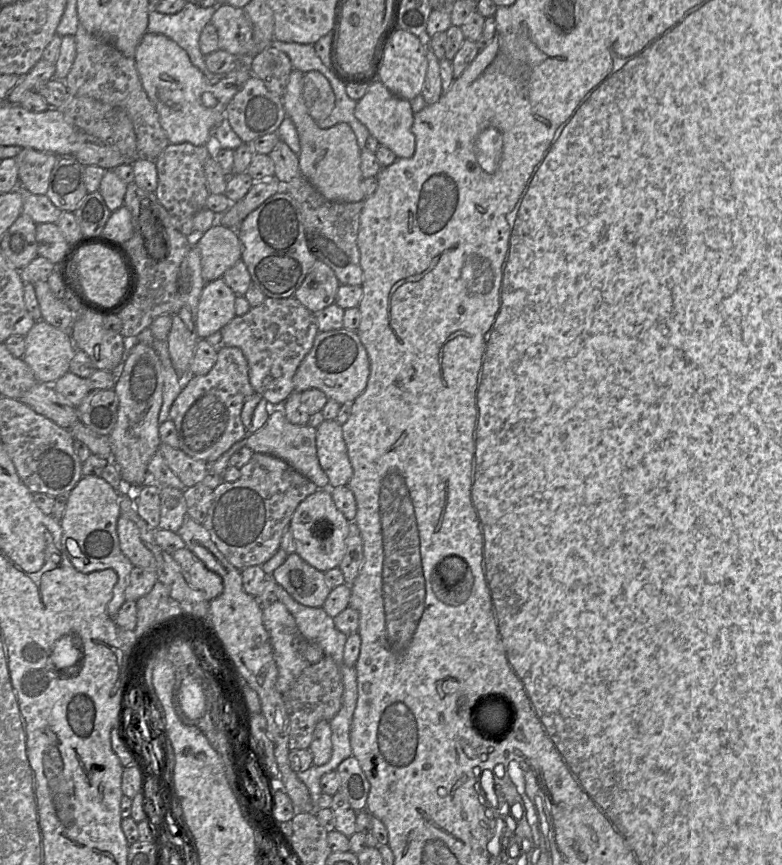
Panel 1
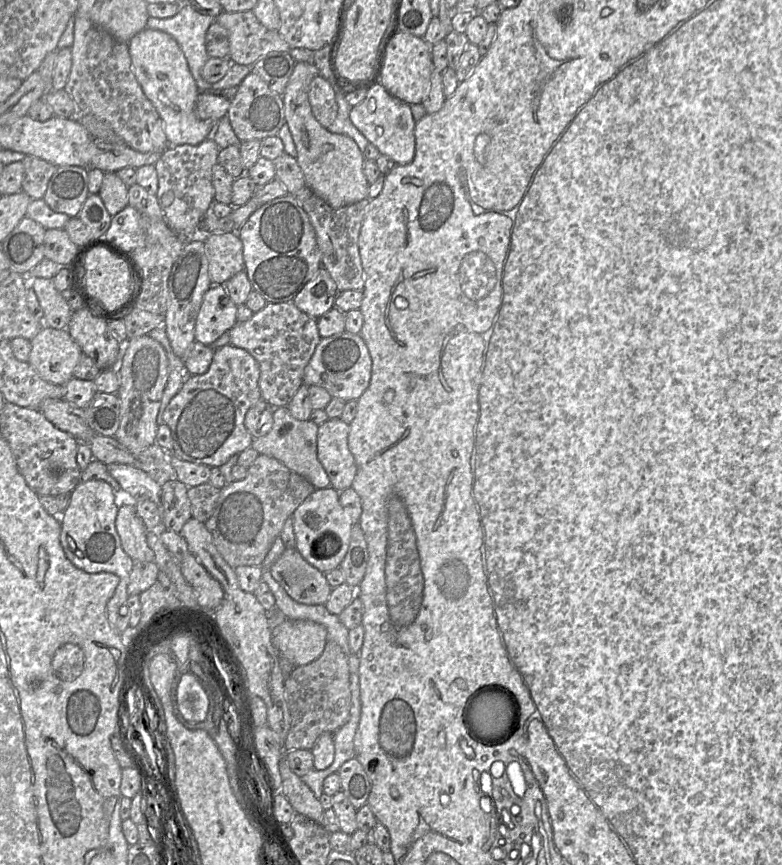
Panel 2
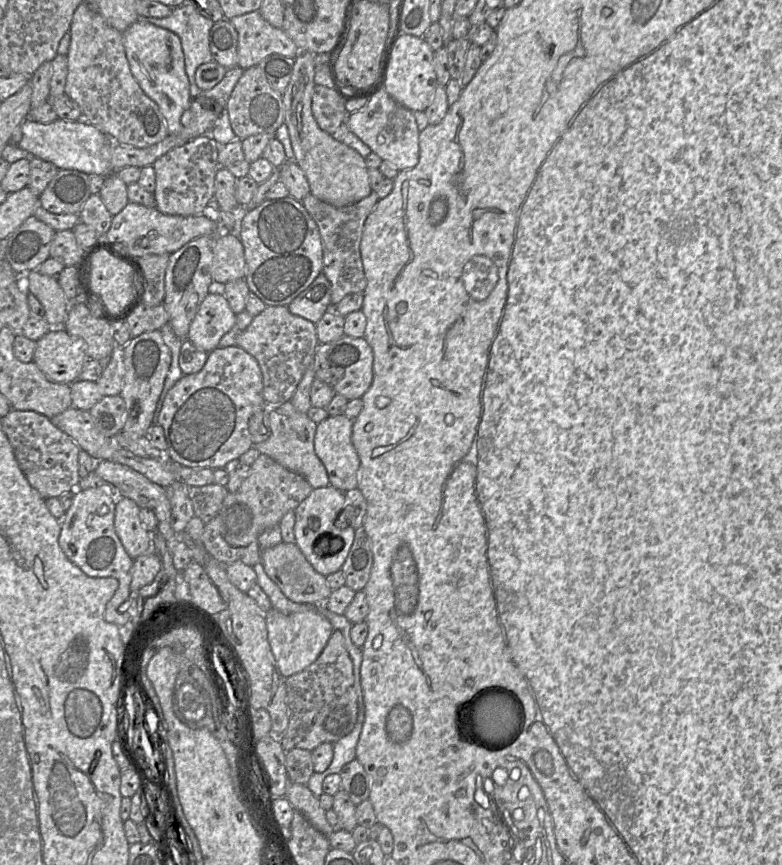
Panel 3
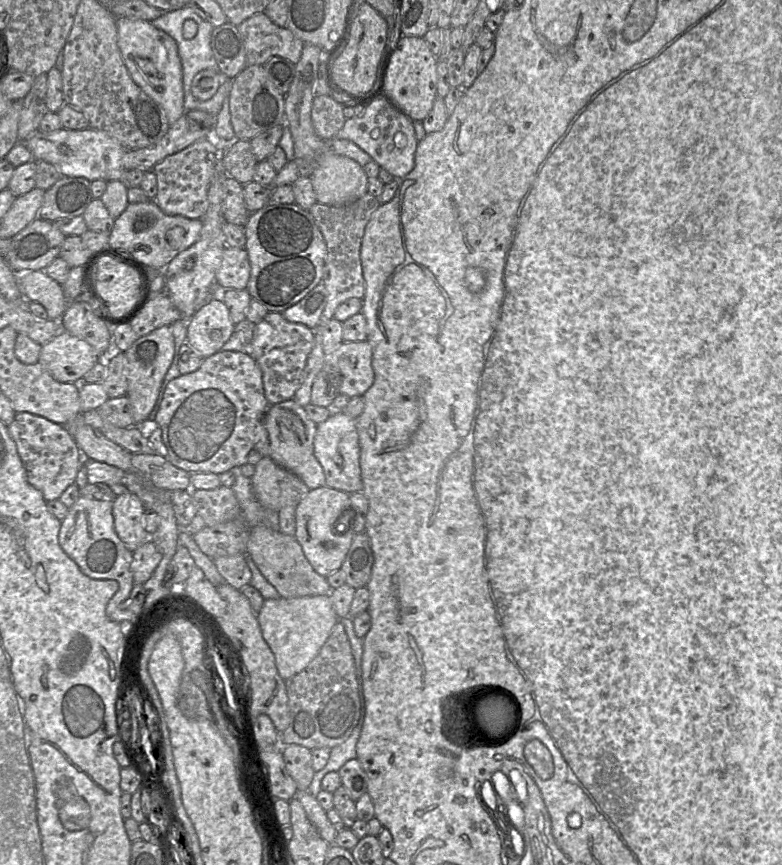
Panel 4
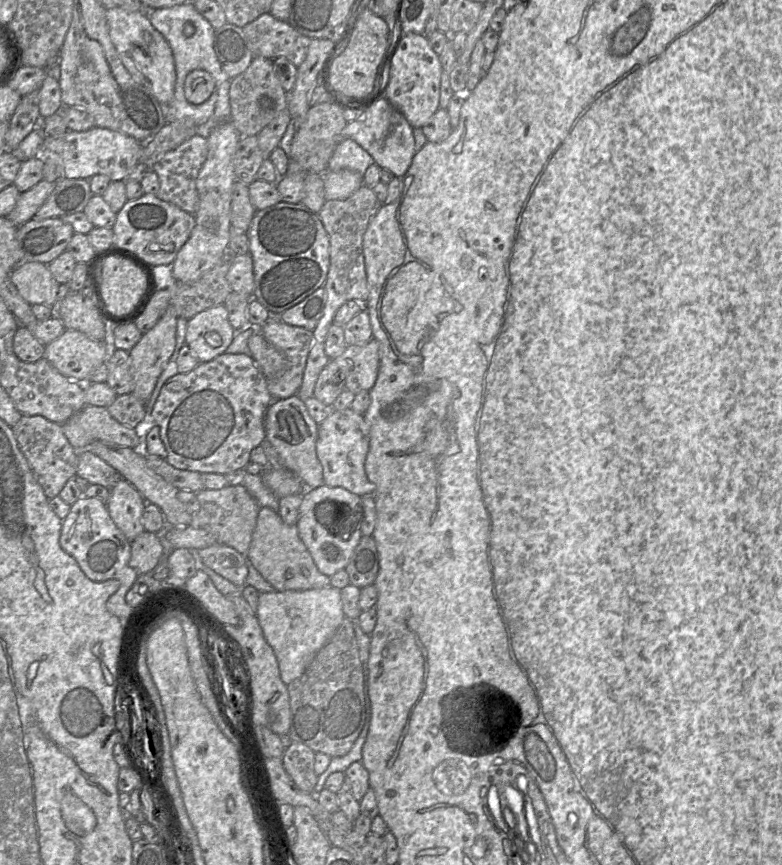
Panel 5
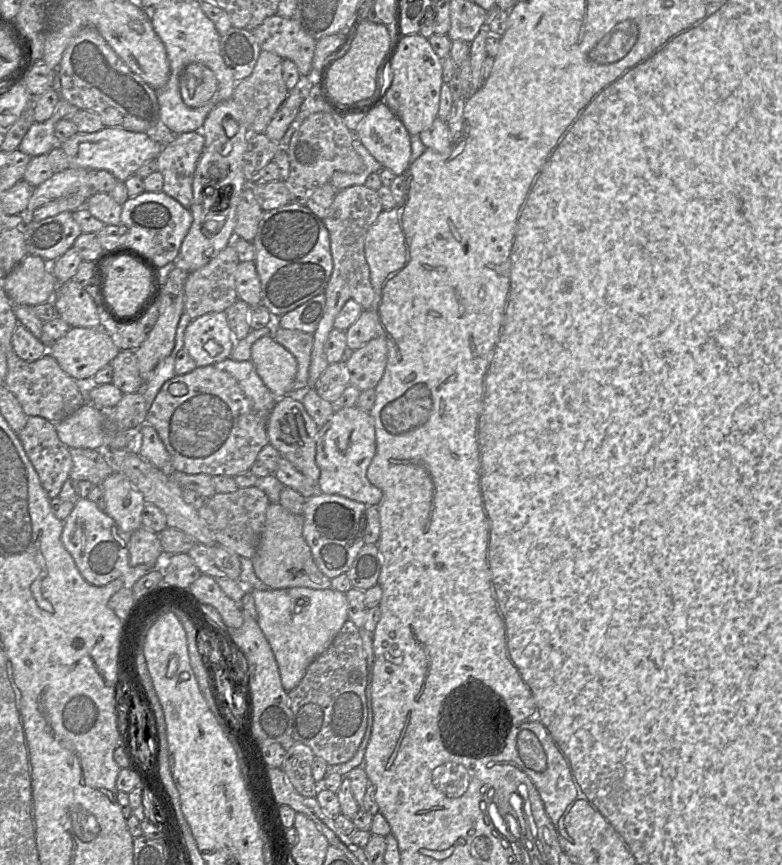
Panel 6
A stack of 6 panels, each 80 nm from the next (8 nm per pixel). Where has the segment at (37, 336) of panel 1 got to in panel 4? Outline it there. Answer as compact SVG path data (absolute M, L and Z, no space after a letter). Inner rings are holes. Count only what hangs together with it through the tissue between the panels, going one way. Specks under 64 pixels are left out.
M60 330L58 334L42 345L39 363L59 382L81 384L84 375L100 360L100 356L86 341Z

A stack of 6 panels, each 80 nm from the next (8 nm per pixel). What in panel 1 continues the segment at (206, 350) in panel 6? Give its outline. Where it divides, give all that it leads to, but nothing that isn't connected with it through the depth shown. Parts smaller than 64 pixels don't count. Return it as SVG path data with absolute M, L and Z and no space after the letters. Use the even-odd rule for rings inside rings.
M222 277L205 284L196 318L196 331L200 339L220 331L236 316L236 297Z

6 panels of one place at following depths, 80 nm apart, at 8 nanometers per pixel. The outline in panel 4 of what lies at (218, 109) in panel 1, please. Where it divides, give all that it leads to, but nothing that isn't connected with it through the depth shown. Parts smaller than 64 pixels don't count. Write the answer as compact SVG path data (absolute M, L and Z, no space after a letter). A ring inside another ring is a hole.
M117 18L118 47L133 81L164 111L169 126L184 113L182 65L175 40L142 19Z

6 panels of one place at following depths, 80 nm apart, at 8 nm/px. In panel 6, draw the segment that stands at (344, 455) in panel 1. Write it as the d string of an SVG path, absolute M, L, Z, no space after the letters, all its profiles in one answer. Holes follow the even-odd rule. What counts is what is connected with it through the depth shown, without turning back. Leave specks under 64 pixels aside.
M357 406L335 411L329 420L319 427L316 437L315 460L320 470L318 492L344 496L351 500L362 502L367 506L377 506L382 497L382 490L373 485L367 478L367 469L376 452L376 437L374 421L368 411Z

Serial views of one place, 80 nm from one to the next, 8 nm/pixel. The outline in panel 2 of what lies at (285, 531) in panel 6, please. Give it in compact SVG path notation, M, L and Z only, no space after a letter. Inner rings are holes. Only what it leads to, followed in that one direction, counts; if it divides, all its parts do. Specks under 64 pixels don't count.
M296 548L285 549L270 573L288 596L301 604L324 605L332 590L325 574L310 565Z

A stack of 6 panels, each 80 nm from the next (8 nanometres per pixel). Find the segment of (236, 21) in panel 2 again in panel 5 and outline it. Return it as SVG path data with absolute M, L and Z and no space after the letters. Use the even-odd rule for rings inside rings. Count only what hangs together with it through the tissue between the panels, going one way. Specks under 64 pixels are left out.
M270 13L259 16L242 28L254 58L287 58L299 67L306 58L312 39L294 29L288 21L280 21Z

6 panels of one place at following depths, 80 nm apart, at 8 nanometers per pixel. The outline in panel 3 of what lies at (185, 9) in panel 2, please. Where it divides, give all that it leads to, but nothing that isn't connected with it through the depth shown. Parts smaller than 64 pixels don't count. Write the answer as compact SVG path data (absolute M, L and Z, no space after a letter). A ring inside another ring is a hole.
M190 3L173 8L167 17L141 19L170 30L180 38L190 96L192 99L205 98L204 91L196 85L195 73L200 65L214 60L209 47L209 34L214 22L201 15Z

